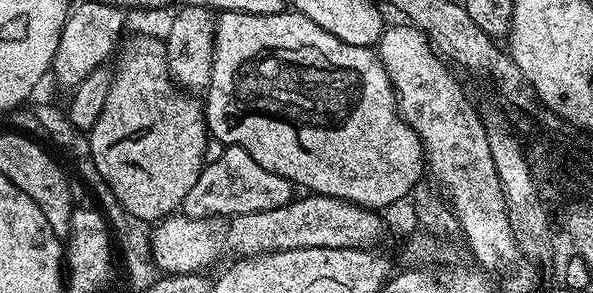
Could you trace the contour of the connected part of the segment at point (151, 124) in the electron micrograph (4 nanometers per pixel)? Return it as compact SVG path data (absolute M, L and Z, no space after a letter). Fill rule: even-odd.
M138 36L126 50L114 72L114 80L110 83L106 101L100 110L100 118L96 118L93 128L88 132L90 159L94 160L104 182L115 191L116 198L129 214L157 222L175 215L181 209L188 190L192 190L192 186L196 186L196 178L200 178L204 167L202 155L206 152L208 141L206 113L201 99L179 90L170 79L166 46L161 39Z

